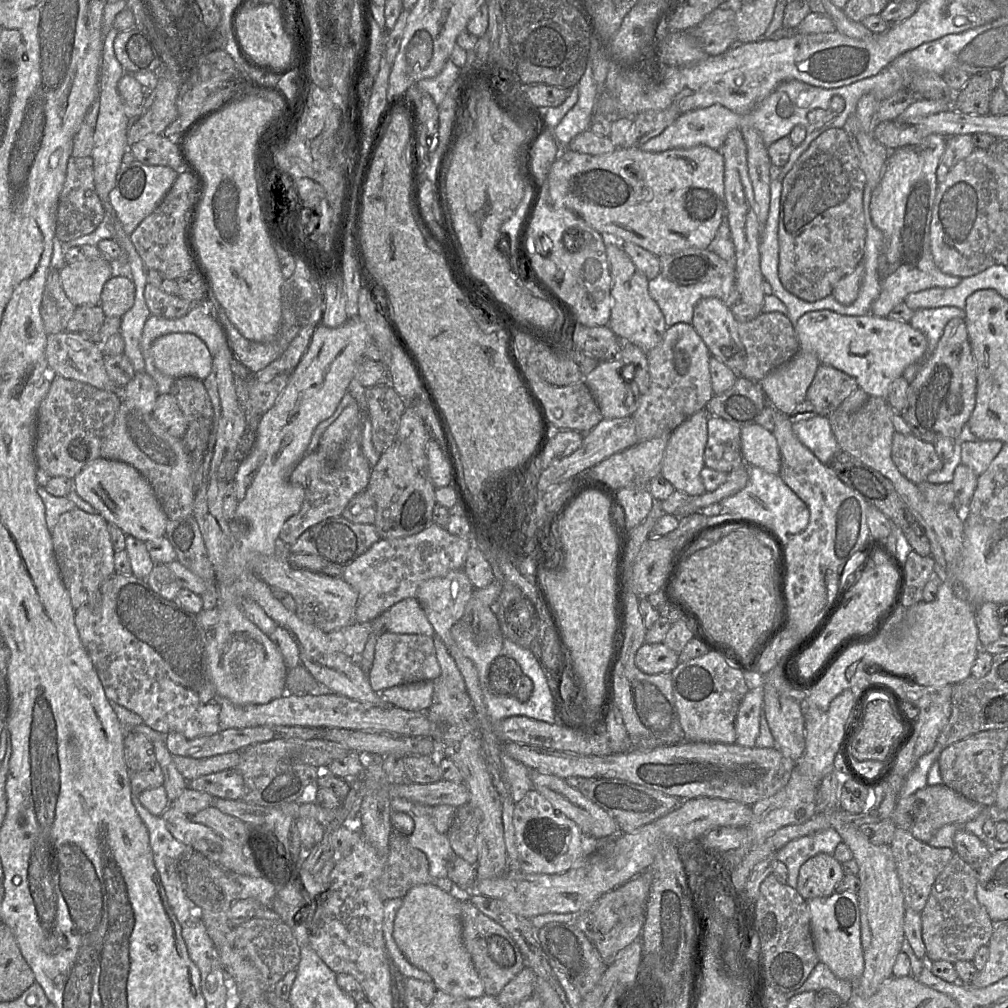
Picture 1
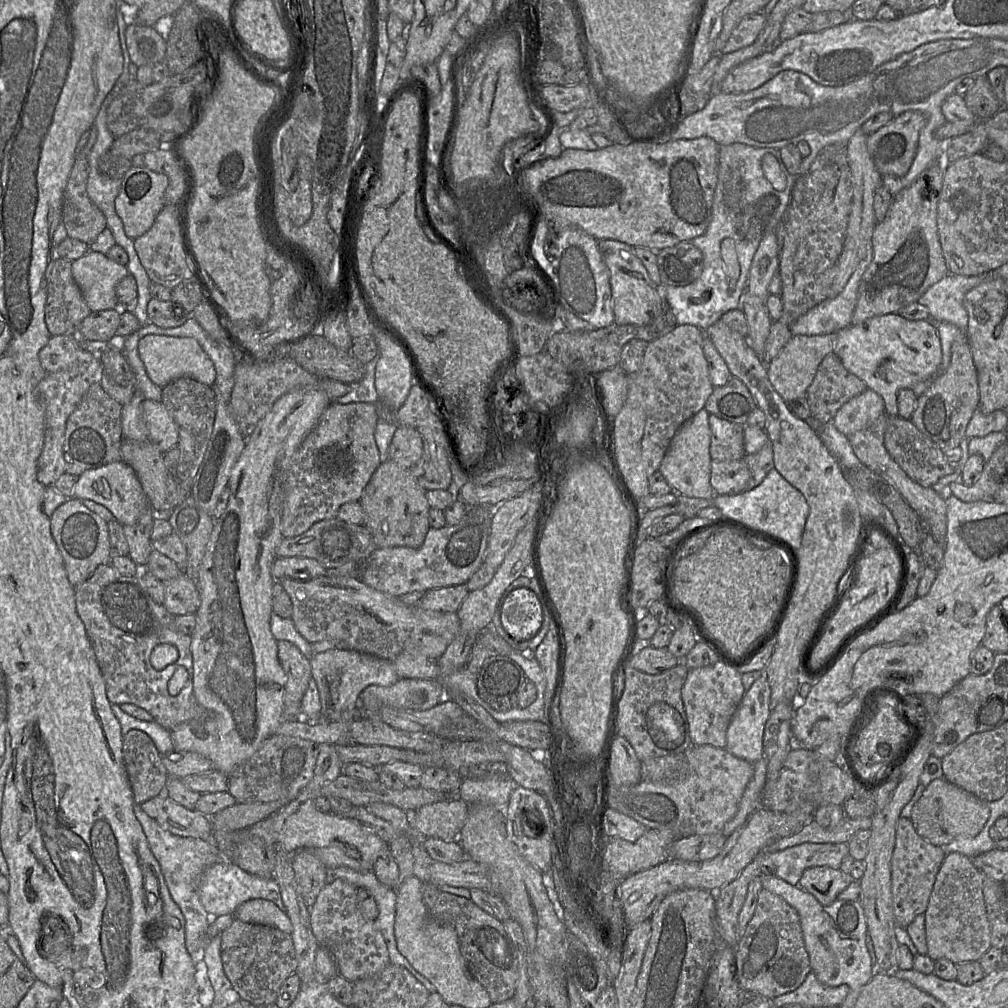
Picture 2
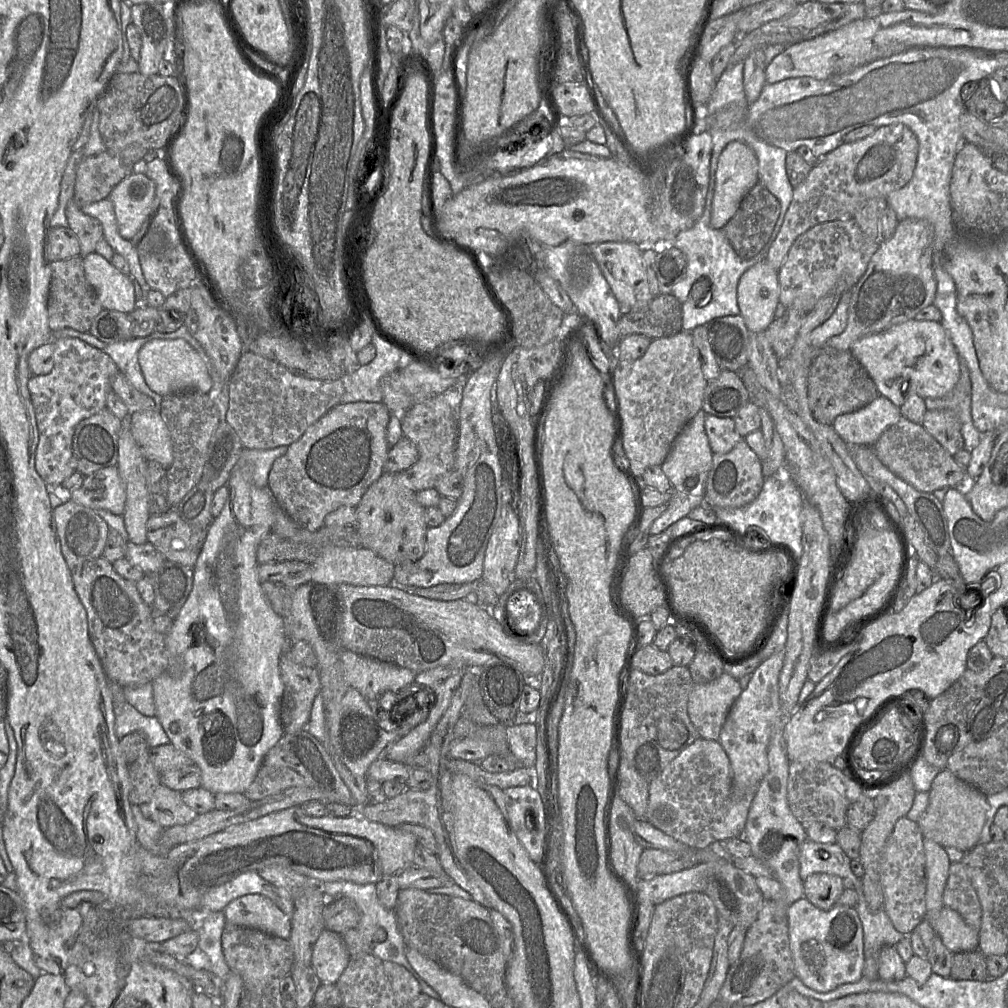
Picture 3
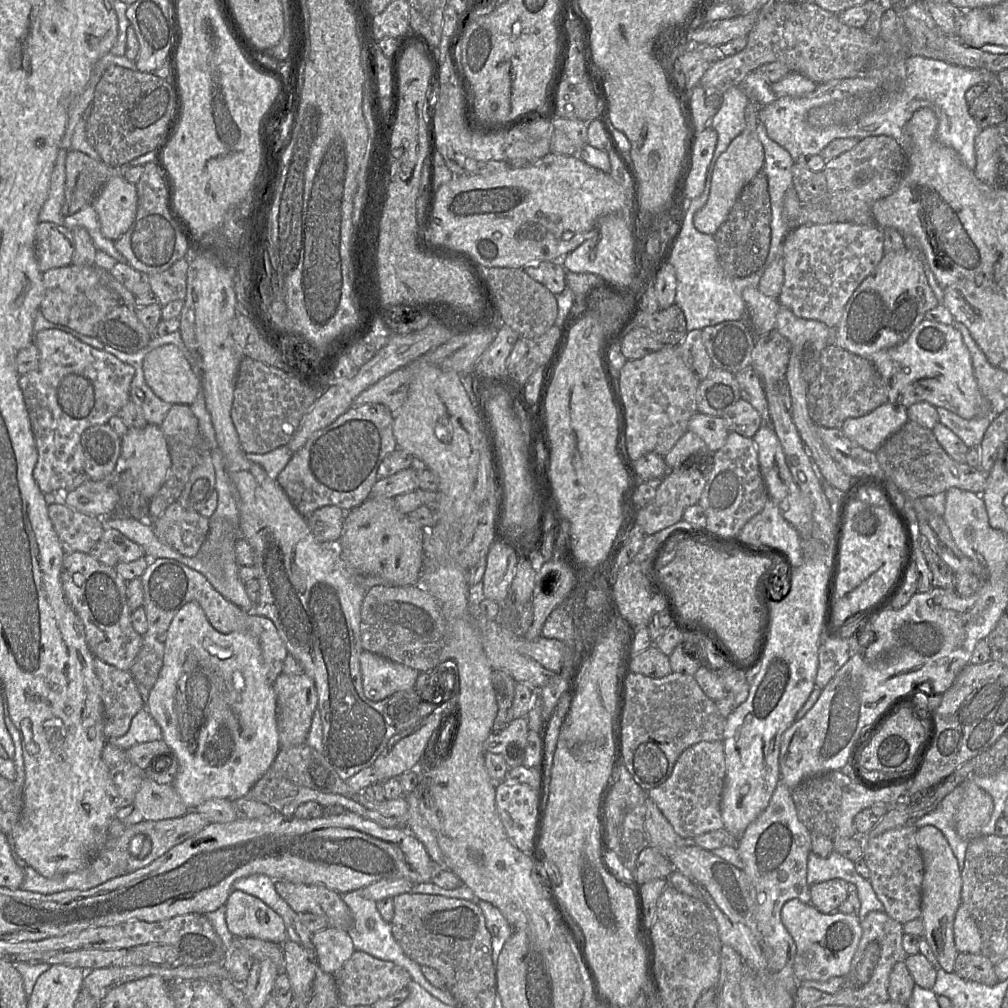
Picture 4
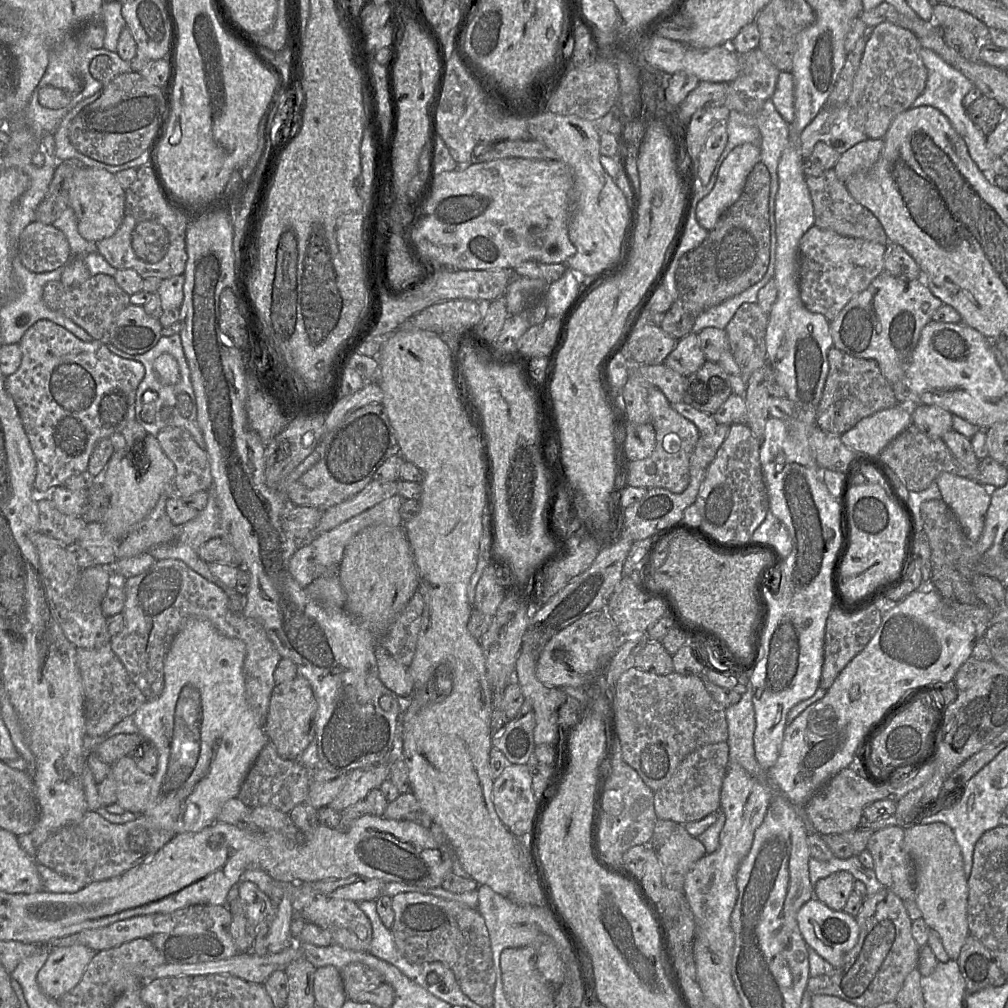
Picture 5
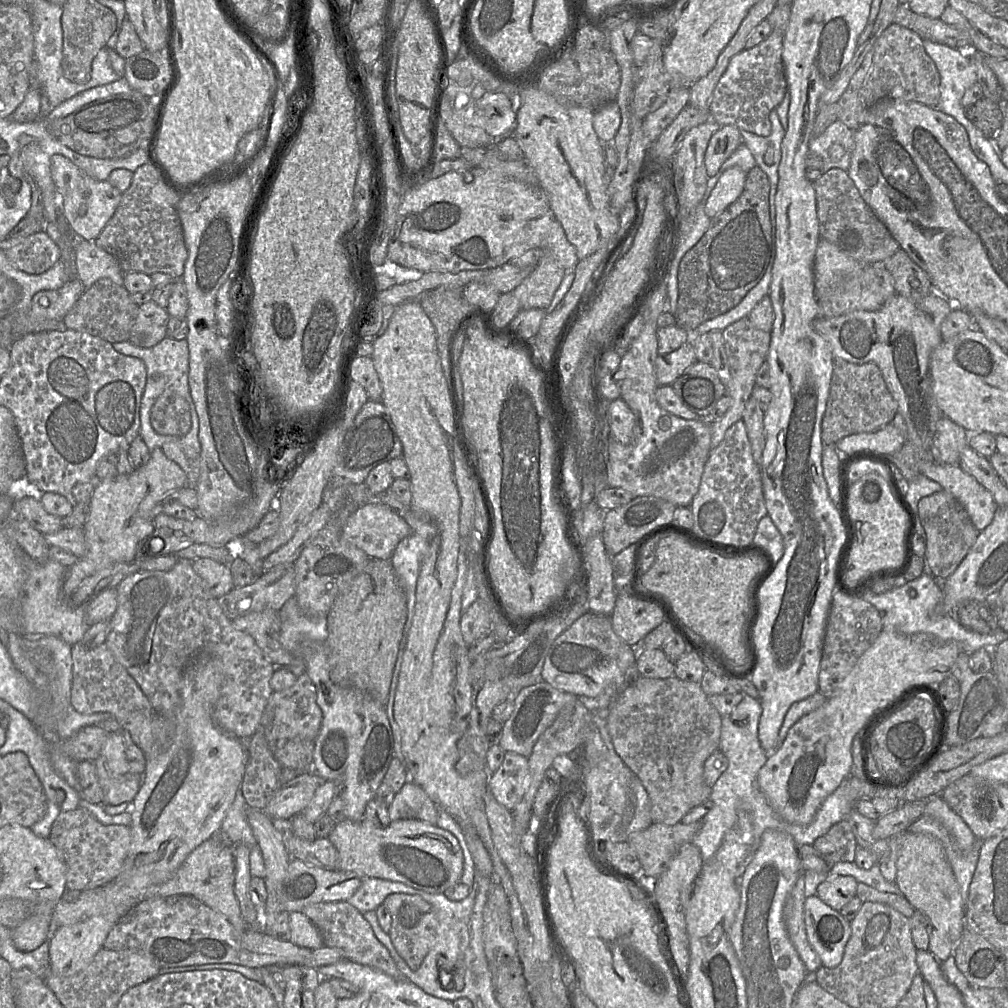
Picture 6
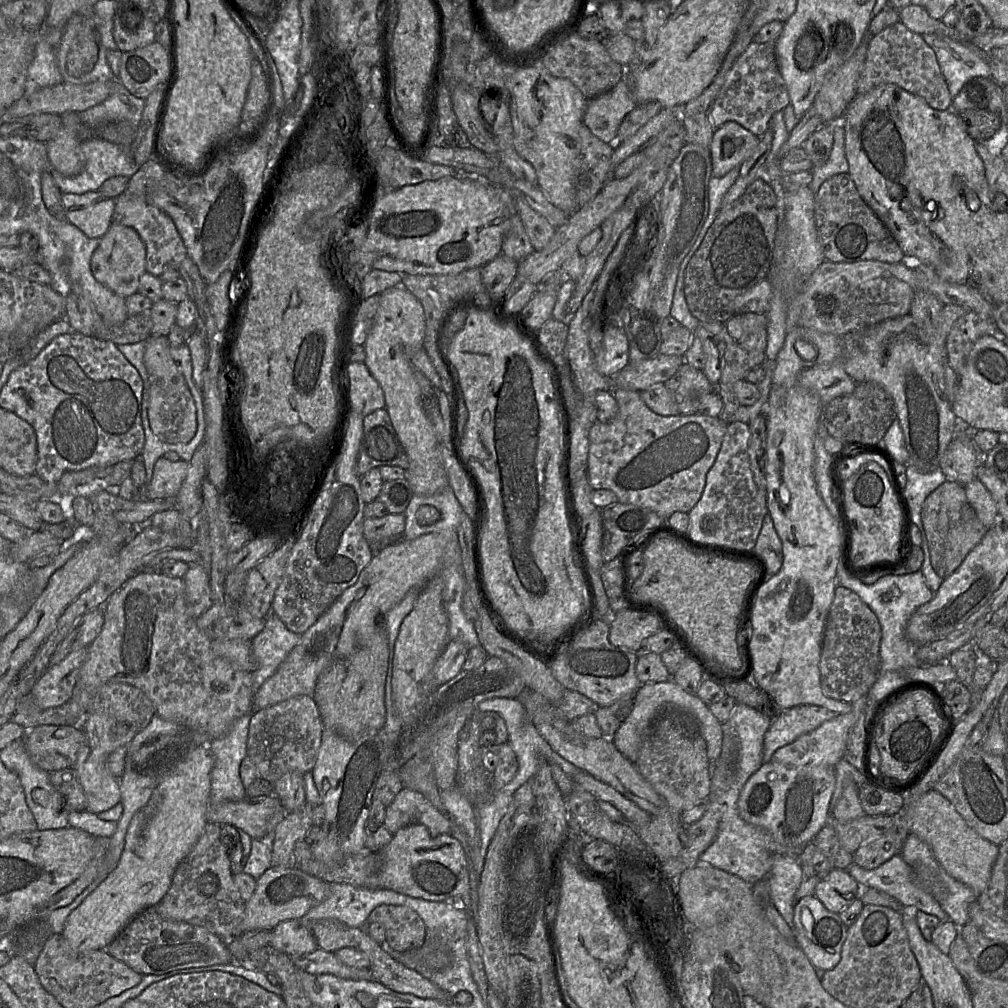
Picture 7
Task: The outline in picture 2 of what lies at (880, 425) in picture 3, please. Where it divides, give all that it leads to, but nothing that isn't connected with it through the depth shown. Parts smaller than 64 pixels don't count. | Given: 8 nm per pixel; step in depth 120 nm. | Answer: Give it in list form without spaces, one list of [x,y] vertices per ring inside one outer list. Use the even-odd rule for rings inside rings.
[[[867,389],[837,411],[832,423],[846,437],[870,427],[885,413],[883,398]]]

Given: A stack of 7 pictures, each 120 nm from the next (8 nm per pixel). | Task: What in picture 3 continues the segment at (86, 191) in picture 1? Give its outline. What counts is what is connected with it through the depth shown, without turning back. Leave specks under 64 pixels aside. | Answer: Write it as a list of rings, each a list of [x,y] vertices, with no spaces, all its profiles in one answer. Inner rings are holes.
[[[72,198],[66,206],[68,226],[76,234],[80,244],[80,256],[83,258],[95,251],[97,242],[103,237],[101,223],[85,214]]]

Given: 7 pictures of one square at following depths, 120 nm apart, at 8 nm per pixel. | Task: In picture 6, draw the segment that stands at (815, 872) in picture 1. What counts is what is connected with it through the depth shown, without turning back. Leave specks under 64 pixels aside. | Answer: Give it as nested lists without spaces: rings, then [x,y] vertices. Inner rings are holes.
[[[833,875],[817,887],[817,896],[832,909],[841,911],[856,895],[858,881],[853,876]]]

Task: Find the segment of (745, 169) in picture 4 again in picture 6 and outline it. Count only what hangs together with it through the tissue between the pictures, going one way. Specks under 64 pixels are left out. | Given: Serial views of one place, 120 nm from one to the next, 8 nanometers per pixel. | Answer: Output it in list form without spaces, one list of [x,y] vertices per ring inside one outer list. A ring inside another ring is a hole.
[[[734,166],[727,169],[711,191],[705,213],[711,219],[734,203],[742,194],[745,186],[746,172]]]

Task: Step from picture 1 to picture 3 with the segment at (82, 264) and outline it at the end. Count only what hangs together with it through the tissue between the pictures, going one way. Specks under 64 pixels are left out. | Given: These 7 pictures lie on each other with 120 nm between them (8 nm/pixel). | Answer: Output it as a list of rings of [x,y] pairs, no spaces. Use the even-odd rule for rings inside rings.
[[[96,251],[82,258],[86,280],[94,289],[104,309],[130,313],[136,308],[130,275],[122,274]]]

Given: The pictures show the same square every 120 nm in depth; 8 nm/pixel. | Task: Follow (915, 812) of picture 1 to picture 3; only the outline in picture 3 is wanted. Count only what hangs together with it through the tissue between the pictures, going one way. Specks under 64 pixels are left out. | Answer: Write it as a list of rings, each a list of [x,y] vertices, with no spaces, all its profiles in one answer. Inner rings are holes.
[[[944,769],[932,782],[928,806],[917,824],[925,838],[935,841],[942,847],[952,847],[966,852],[978,844],[989,809],[986,795]]]

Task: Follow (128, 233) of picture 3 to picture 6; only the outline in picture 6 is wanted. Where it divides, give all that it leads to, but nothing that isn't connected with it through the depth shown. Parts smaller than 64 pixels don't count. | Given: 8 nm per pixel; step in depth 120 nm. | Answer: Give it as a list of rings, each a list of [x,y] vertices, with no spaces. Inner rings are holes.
[[[62,155],[51,158],[50,169],[59,194],[60,212],[78,236],[94,241],[116,212],[122,193],[107,180],[100,181],[90,177]]]

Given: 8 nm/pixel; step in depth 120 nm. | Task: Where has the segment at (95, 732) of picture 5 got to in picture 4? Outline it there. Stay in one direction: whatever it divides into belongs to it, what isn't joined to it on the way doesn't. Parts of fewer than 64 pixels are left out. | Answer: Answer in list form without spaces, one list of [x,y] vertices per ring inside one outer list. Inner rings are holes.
[[[99,658],[94,659],[94,668],[102,687],[104,735],[108,741],[128,731],[133,717],[145,708],[145,703],[129,671]]]

